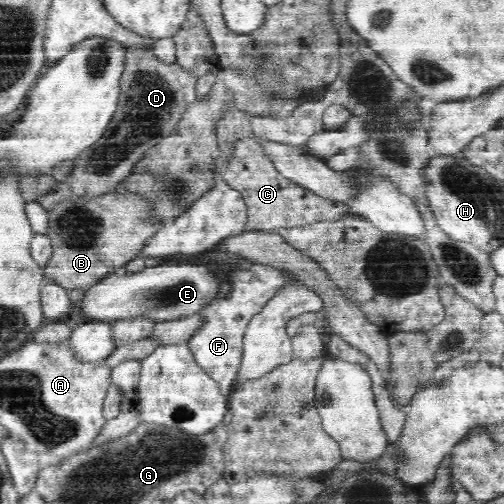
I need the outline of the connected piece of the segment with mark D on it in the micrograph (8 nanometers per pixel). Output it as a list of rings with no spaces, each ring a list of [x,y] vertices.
[[[128,52],[119,107],[112,116],[112,122],[106,126],[106,132],[92,146],[74,156],[68,174],[54,180],[54,192],[48,190],[38,194],[36,202],[48,210],[66,196],[98,196],[120,189],[120,184],[135,174],[147,152],[162,138],[174,134],[188,104],[198,98],[196,85],[199,79],[192,69],[178,63],[166,65],[152,52],[139,55]]]

